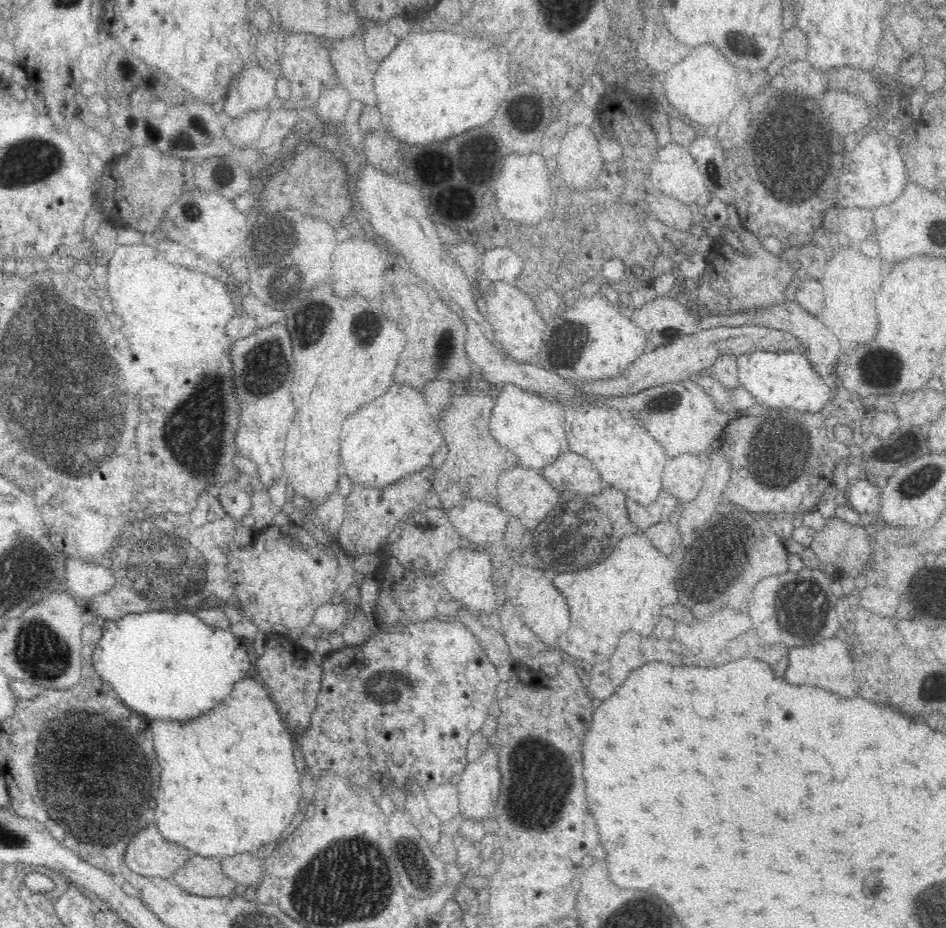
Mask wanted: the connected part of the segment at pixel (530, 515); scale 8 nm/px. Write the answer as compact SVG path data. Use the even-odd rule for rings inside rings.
M510 468L498 478L498 502L506 512L532 528L556 506L558 490L554 490L540 472L536 472L534 486L534 470Z

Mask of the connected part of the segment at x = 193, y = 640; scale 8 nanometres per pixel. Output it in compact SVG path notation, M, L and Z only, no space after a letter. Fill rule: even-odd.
M140 612L140 614L128 614L126 618L118 618L114 622L108 622L104 626L104 634L102 640L98 642L96 650L94 650L94 668L100 674L100 678L104 678L106 682L110 682L114 686L114 690L118 692L118 698L130 706L132 710L144 714L146 718L172 718L172 720L188 720L188 718L196 718L200 714L204 714L206 710L212 710L214 706L218 706L220 702L224 702L224 698L232 692L234 684L246 676L246 672L252 672L252 646L245 640L236 637L232 631L226 628L208 626L202 622L198 616L194 614L172 614L172 612Z

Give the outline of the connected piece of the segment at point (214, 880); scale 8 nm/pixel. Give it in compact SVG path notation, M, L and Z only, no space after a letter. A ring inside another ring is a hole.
M194 856L175 874L171 879L180 888L198 896L225 896L234 891L230 876L222 870L222 860L218 860L218 864L210 864L208 858Z

